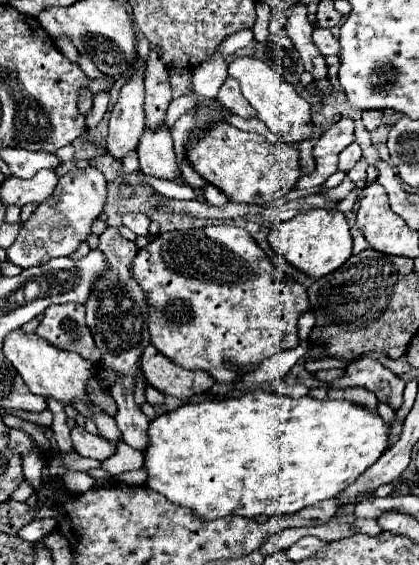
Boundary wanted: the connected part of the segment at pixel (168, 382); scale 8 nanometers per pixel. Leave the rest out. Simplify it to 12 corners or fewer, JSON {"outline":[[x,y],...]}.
{"outline":[[152,345],[140,357],[146,383],[188,401],[214,379],[174,365]]}

